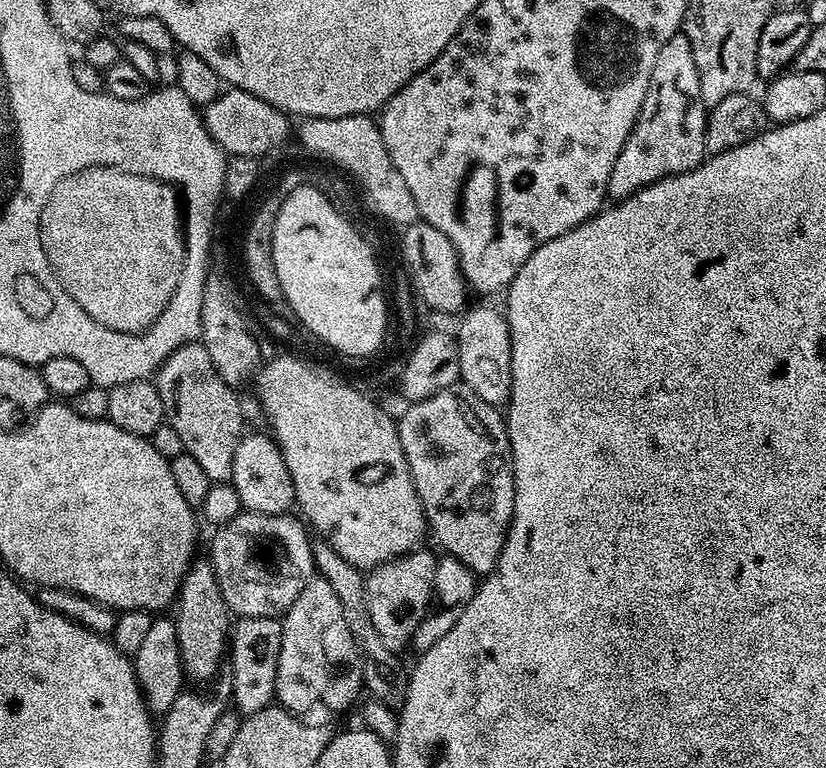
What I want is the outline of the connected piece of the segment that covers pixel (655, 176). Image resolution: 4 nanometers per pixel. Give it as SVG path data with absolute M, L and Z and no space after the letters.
M674 35L658 50L642 110L630 130L630 138L626 138L626 146L622 146L622 154L618 154L618 162L614 162L614 170L610 170L608 196L613 201L624 200L662 178L698 167L706 156L705 119L706 109L700 97L698 66L694 66L690 38Z

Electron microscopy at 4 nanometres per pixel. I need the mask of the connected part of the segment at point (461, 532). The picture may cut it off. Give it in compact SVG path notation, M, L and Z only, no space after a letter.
M463 382L407 407L404 417L398 420L400 441L431 535L436 535L447 555L458 558L477 577L483 578L496 569L514 514L514 470L505 417L497 405L482 402Z

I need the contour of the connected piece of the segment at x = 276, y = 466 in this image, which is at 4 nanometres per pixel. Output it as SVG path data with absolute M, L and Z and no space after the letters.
M251 432L240 437L238 450L234 450L230 483L234 490L238 490L240 503L247 511L275 516L291 513L296 504L296 491L290 478L290 470L286 470L282 450L271 435L263 436L260 432Z

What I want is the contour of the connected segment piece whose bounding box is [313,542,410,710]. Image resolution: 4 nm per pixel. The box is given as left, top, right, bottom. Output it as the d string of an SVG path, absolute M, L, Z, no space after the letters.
M323 542L313 545L313 556L317 573L330 583L330 586L333 587L335 594L338 596L350 634L353 635L354 644L358 646L360 651L362 678L364 679L364 688L367 695L390 708L397 710L403 708L406 702L406 690L408 689L410 672L406 664L404 668L403 662L400 661L401 657L397 653L386 650L386 645L382 643L382 638L378 638L378 630L375 629L373 619L370 618L368 600L365 598L365 575L363 571L350 566L331 546Z

